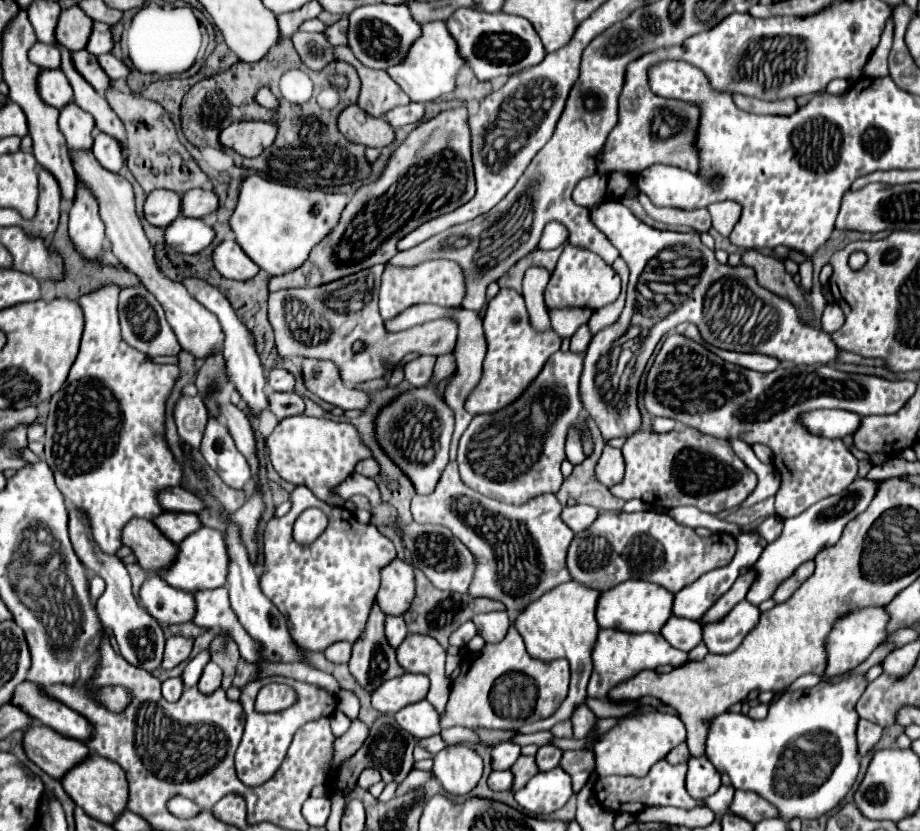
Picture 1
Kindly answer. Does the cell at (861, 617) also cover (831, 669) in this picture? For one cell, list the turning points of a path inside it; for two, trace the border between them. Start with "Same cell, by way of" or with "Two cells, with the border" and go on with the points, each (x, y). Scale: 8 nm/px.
Same cell, by way of (844, 640)

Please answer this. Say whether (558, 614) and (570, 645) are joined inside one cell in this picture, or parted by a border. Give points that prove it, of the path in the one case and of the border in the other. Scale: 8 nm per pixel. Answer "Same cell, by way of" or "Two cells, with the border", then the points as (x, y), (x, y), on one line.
Same cell, by way of (566, 630)

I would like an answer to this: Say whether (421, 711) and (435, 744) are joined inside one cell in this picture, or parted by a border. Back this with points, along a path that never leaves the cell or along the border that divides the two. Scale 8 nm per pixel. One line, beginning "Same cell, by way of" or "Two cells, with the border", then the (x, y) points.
Two cells, with the border (417, 741), (421, 739), (428, 739), (430, 736), (440, 735)

